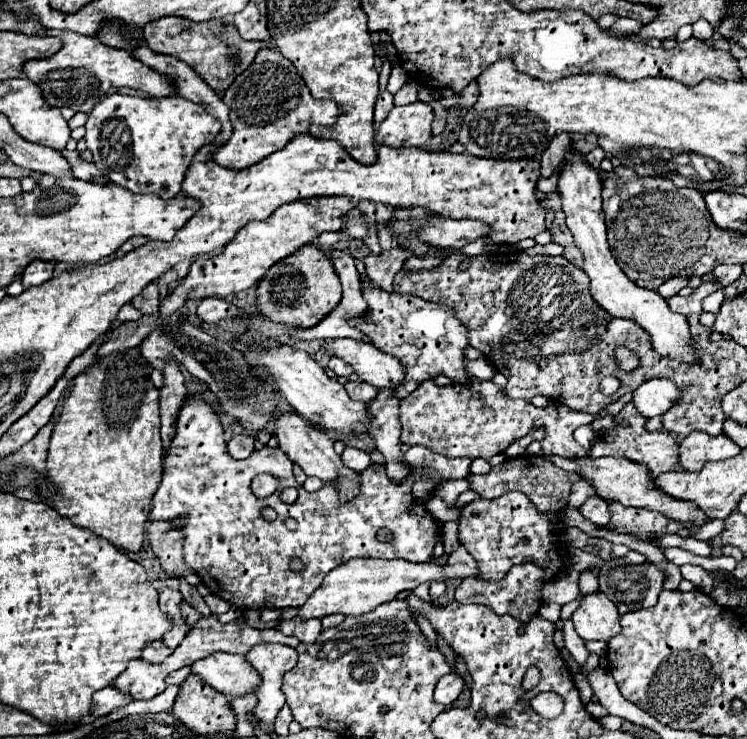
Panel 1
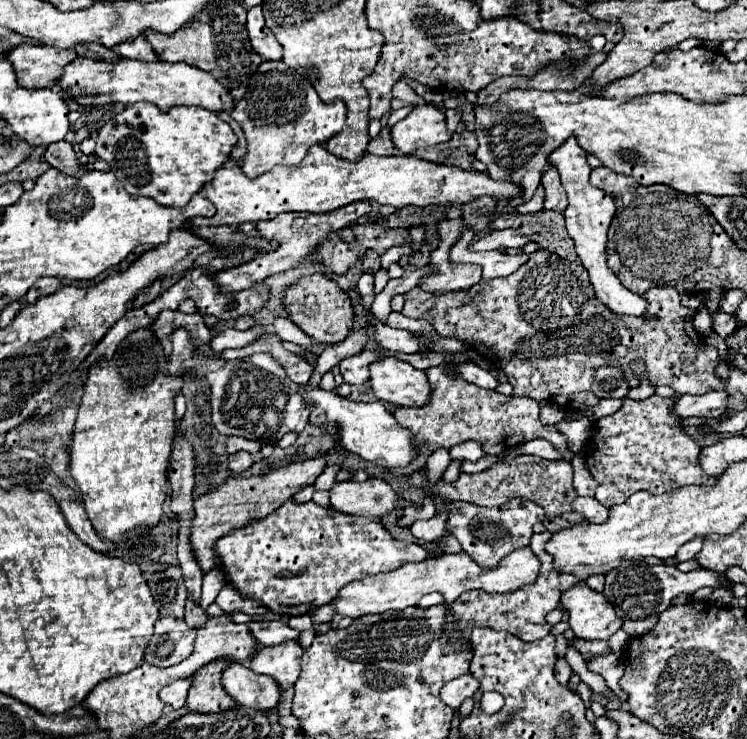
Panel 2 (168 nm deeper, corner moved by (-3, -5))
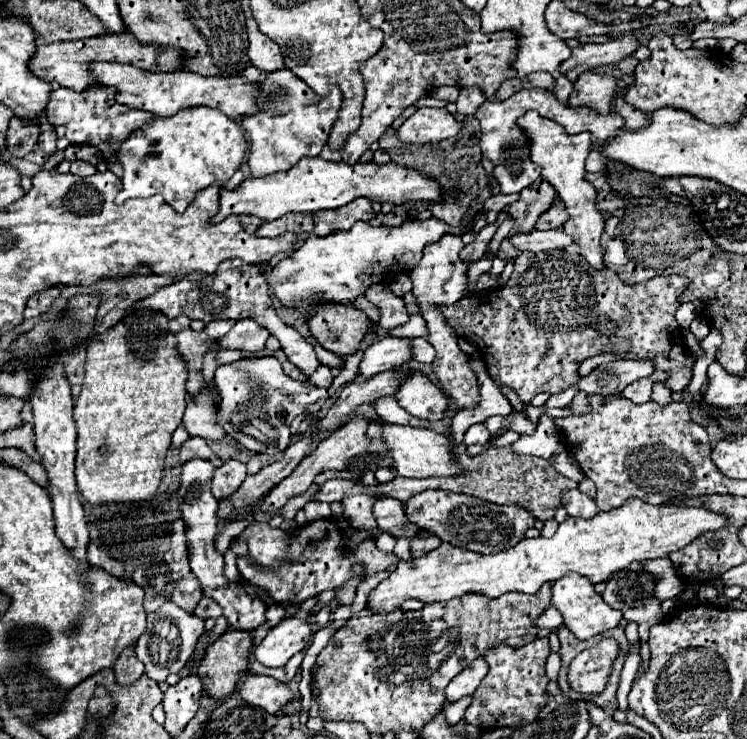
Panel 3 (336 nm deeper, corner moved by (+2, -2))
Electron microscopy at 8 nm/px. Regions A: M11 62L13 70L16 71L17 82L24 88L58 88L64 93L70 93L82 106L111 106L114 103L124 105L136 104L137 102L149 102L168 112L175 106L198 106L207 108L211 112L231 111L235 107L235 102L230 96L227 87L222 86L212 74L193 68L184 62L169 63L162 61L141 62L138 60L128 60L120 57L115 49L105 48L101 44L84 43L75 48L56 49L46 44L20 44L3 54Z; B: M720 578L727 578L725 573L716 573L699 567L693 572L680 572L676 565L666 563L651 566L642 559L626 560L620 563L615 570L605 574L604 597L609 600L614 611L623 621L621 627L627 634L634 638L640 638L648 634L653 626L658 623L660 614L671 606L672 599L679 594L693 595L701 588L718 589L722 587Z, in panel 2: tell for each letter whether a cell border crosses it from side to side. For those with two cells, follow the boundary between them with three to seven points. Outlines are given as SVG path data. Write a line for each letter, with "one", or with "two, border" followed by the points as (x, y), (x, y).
A: two, border (120, 57), (116, 62), (111, 62), (78, 56), (65, 67), (56, 83), (57, 87)
B: one

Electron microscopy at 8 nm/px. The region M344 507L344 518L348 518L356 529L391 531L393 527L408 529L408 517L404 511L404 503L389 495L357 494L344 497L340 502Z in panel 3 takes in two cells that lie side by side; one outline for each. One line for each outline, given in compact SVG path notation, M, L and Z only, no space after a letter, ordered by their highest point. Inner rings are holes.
M357 494L344 497L341 504L344 507L344 518L348 518L356 529L376 530L378 528L375 516L372 514L372 502L376 494Z
M377 495L372 502L372 514L375 516L378 530L391 531L393 527L408 529L408 517L404 503L389 495Z

